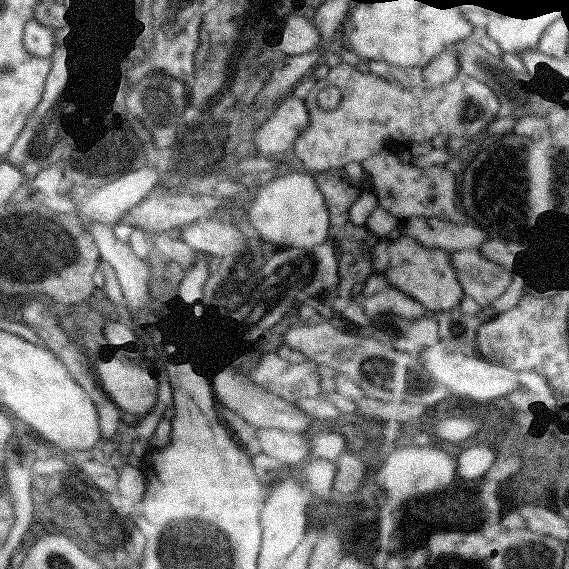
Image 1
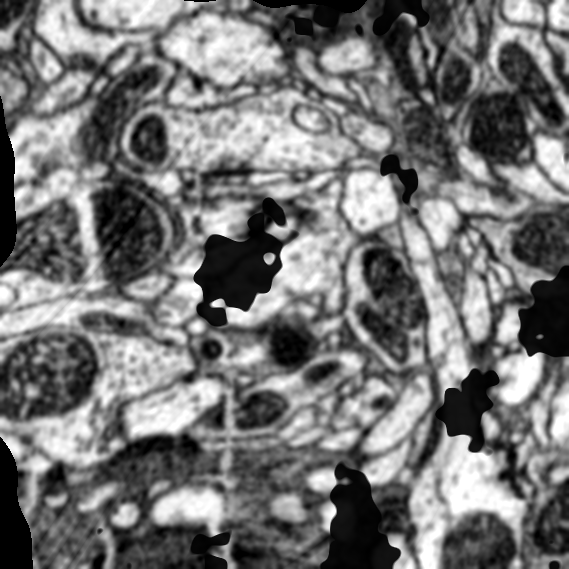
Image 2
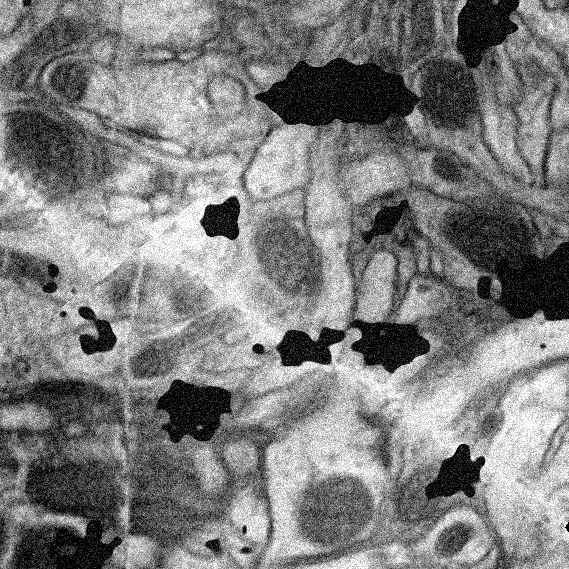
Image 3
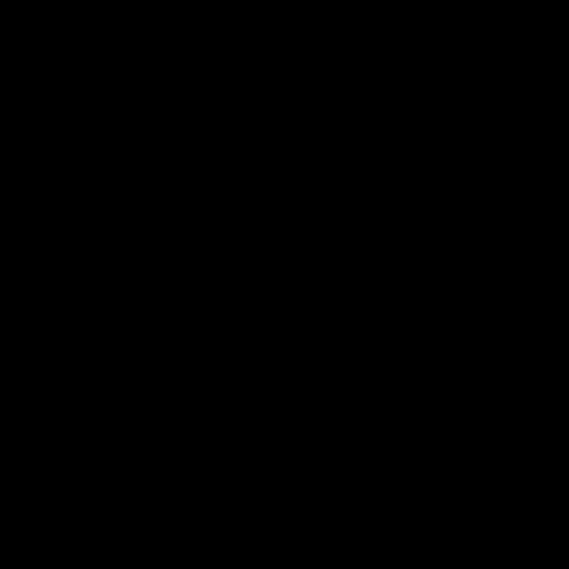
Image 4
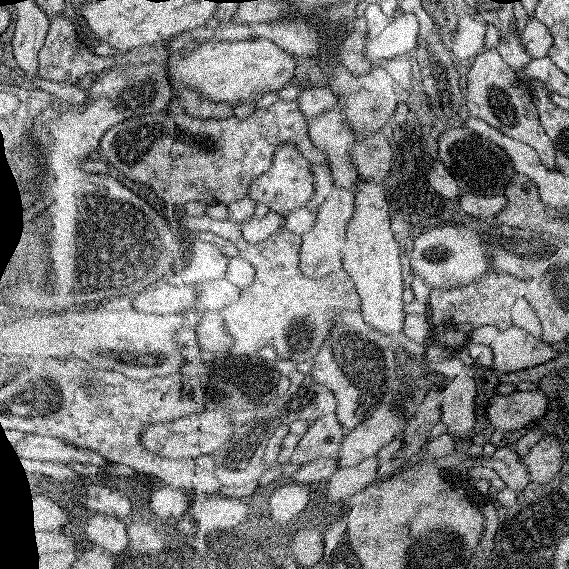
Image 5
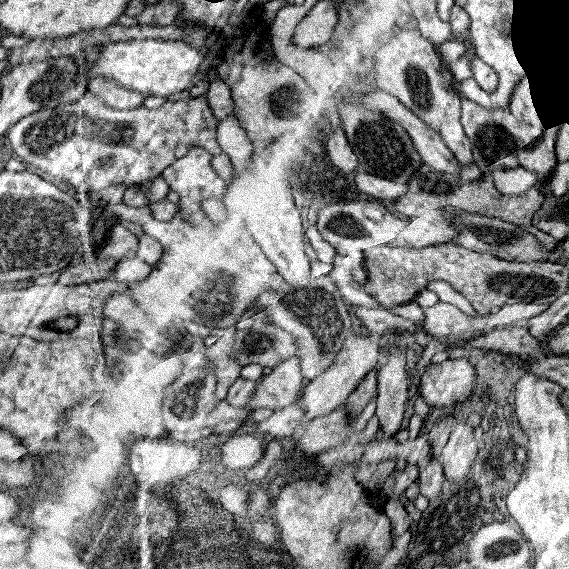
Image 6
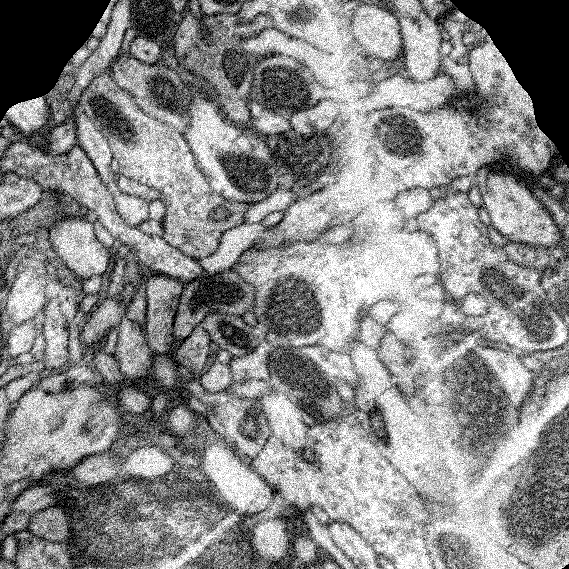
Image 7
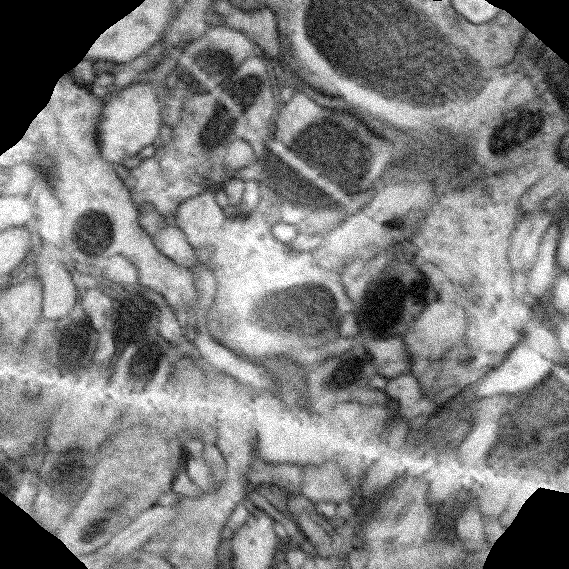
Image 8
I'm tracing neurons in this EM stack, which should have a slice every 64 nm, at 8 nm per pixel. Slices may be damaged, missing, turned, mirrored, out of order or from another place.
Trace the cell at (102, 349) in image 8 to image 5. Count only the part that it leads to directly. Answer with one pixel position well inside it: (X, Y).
(484, 207)

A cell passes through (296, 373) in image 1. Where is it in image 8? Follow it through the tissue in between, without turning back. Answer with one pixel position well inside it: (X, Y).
(362, 428)

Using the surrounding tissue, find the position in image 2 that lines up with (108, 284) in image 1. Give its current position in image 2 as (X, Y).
(495, 281)

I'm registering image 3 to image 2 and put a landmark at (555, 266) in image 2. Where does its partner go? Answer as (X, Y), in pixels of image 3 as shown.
(477, 254)

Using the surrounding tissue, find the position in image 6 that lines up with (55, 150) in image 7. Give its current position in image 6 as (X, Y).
(544, 340)

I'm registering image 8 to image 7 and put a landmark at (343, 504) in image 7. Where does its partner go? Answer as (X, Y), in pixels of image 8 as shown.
(498, 247)

